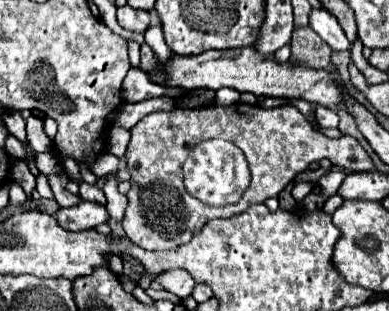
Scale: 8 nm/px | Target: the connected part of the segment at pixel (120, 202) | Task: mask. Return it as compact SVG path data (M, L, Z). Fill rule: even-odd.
M109 173L103 177L105 179L105 187L103 187L103 193L107 197L107 211L111 215L111 219L115 221L121 221L123 215L125 215L125 207L127 207L127 197L123 193L119 193L117 185L117 173Z

